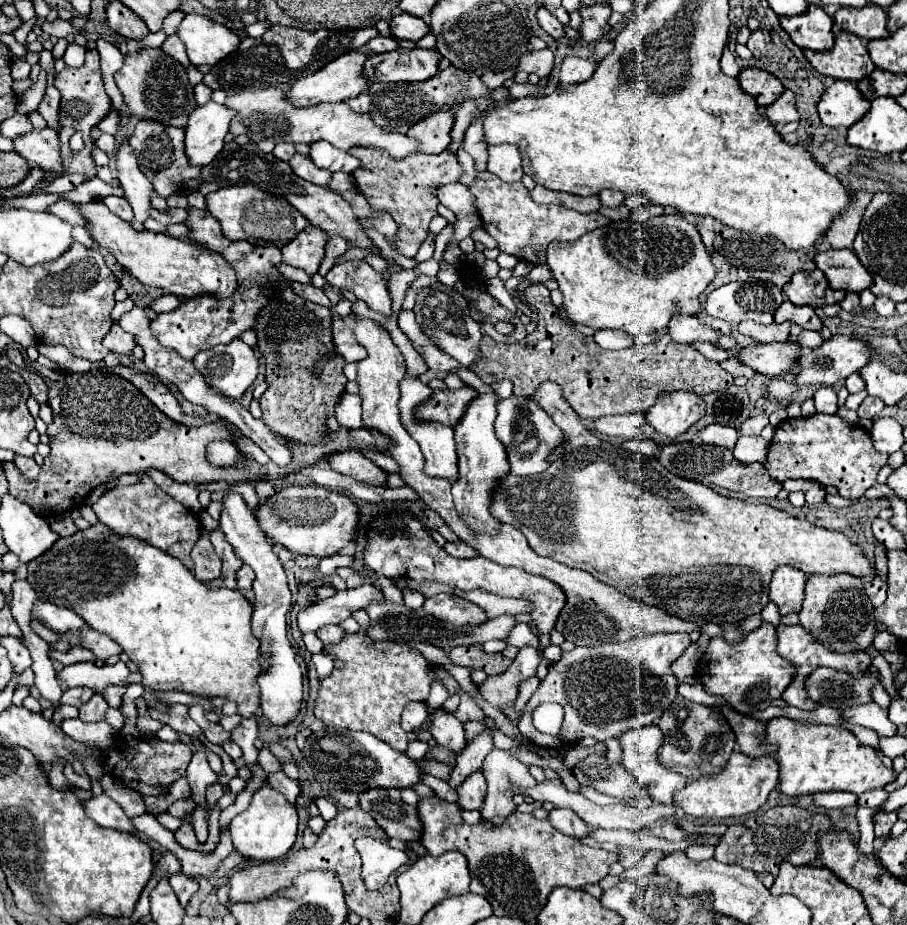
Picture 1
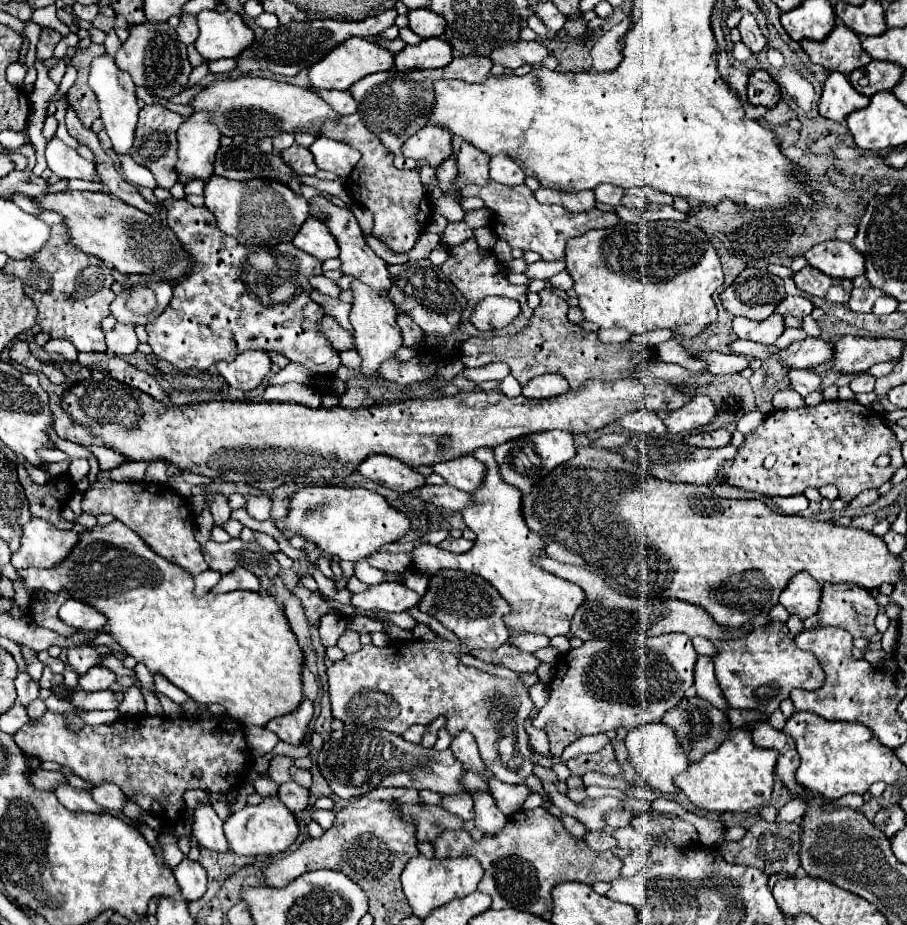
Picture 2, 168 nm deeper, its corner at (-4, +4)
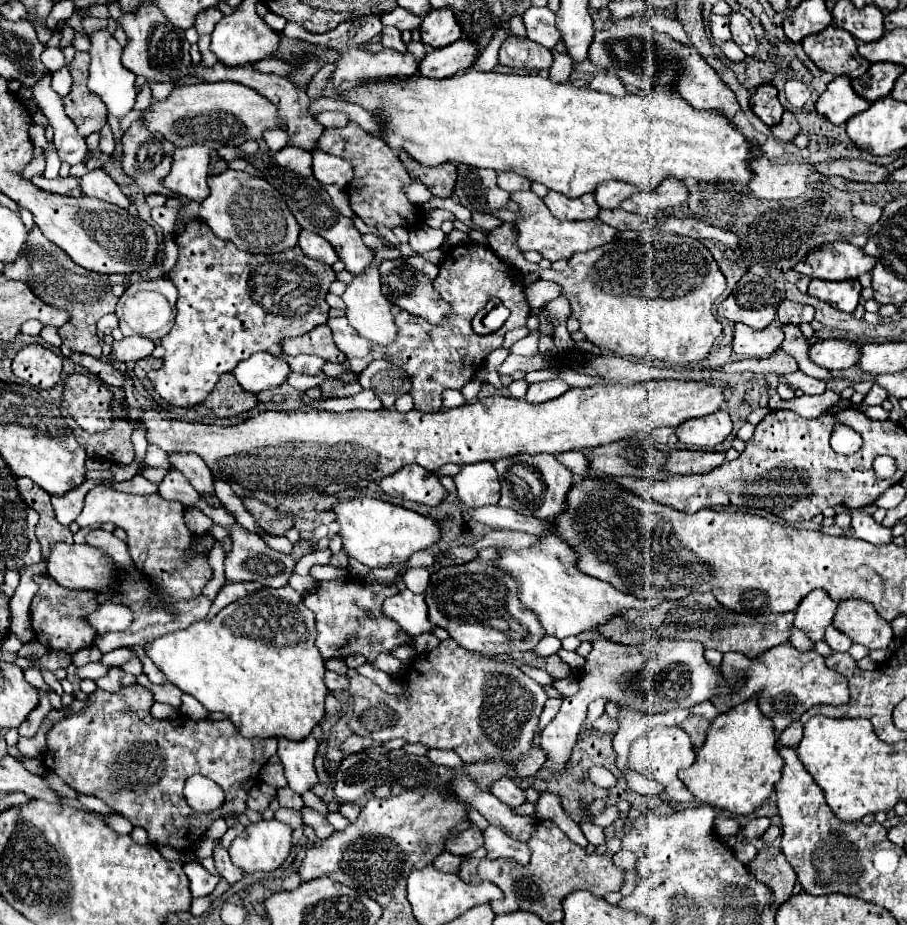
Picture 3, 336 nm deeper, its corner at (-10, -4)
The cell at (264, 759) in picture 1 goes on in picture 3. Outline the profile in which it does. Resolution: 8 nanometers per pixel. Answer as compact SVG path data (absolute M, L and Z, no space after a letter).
M282 787L278 789L278 799L280 799L280 807L290 807L290 809L300 809L302 803L302 795L298 795L296 791L292 791L290 787Z

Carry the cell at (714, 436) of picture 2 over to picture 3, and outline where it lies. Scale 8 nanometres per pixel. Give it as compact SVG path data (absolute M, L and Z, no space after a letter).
M672 451L666 471L672 475L692 475L692 473L710 473L714 467L722 465L726 455L720 451Z

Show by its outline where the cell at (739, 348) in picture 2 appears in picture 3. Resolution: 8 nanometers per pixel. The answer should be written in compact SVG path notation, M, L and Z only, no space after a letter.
M798 370L794 373L784 375L787 383L802 393L808 395L822 394L826 390L826 382L804 374Z

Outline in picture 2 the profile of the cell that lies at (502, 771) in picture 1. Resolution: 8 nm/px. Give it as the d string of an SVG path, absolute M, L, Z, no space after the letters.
M436 637L434 641L398 641L380 649L376 645L362 647L358 653L346 655L342 661L336 661L328 669L328 685L330 685L330 703L332 715L344 723L364 725L372 729L384 729L396 735L402 735L410 725L430 725L436 717L446 717L446 731L456 737L460 729L468 729L478 743L480 755L486 767L500 781L526 781L532 775L528 735L524 731L524 723L534 709L528 687L516 679L502 679L474 667L468 667L460 661L462 649L444 639Z

